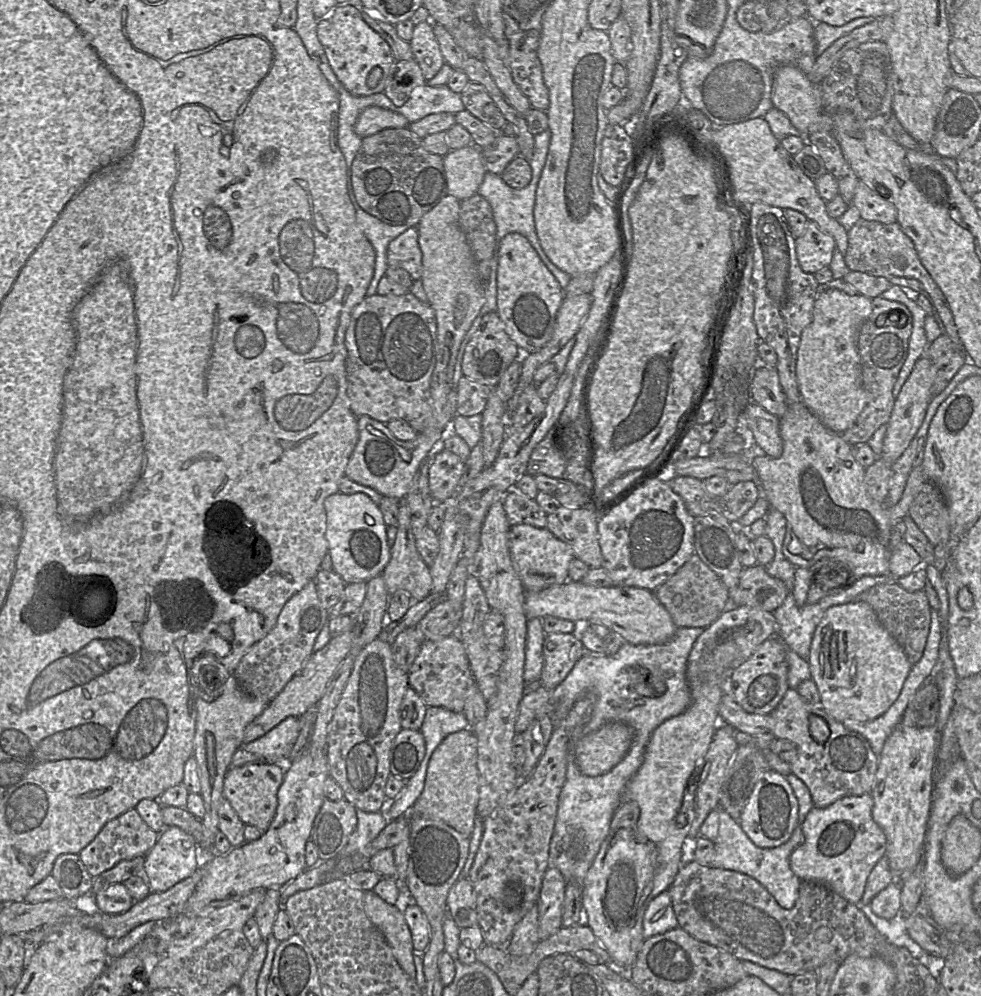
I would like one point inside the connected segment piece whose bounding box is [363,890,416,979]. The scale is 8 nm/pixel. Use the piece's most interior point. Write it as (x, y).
(389, 919)

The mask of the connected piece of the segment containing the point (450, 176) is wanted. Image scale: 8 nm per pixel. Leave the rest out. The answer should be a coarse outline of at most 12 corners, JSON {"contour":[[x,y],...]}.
{"contour":[[472,143],[443,157],[448,194],[477,194],[487,172]]}

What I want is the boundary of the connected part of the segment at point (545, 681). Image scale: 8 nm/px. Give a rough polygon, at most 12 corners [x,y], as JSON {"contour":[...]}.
{"contour":[[578,633],[547,634],[541,685],[554,690],[584,652]]}

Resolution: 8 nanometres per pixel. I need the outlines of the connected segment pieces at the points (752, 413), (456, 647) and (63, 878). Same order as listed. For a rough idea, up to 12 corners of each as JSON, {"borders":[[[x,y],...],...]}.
{"borders":[[[750,401],[740,426],[747,426],[759,452],[783,451],[779,419]],[[458,634],[424,640],[408,683],[463,712],[476,681]],[[79,854],[58,856],[51,874],[67,899],[91,895],[95,878]]]}

